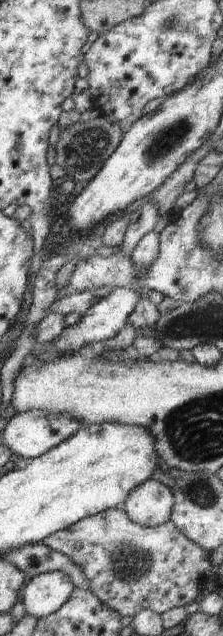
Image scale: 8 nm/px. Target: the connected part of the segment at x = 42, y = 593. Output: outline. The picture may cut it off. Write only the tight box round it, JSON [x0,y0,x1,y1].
[22,571,74,619]

